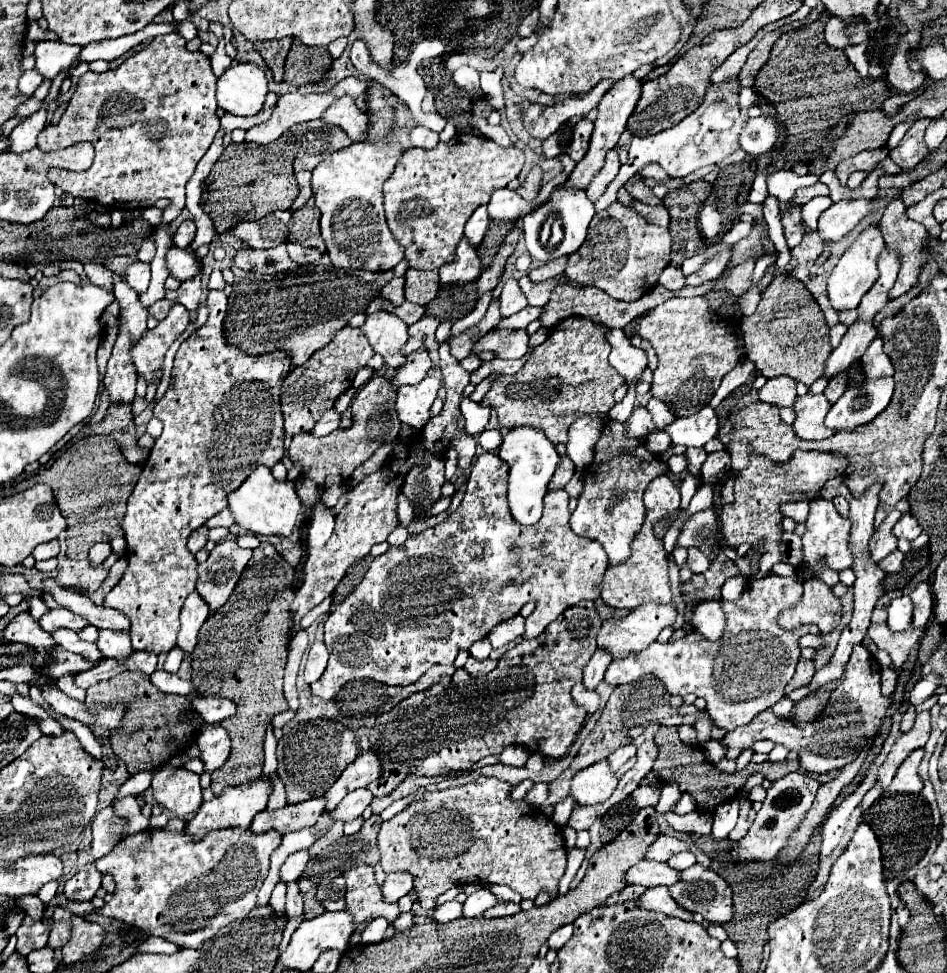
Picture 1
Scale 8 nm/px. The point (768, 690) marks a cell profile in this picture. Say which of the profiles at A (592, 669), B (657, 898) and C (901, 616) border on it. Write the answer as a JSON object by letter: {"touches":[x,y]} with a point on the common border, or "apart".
{"A":{"touches":[607,669]},"B":"apart","C":"apart"}

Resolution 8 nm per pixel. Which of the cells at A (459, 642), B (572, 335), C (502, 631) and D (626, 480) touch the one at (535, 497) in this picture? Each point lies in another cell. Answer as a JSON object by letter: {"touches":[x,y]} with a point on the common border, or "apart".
{"A":{"touches":[506,492]},"B":{"touches":[534,427]},"C":"apart","D":"apart"}

